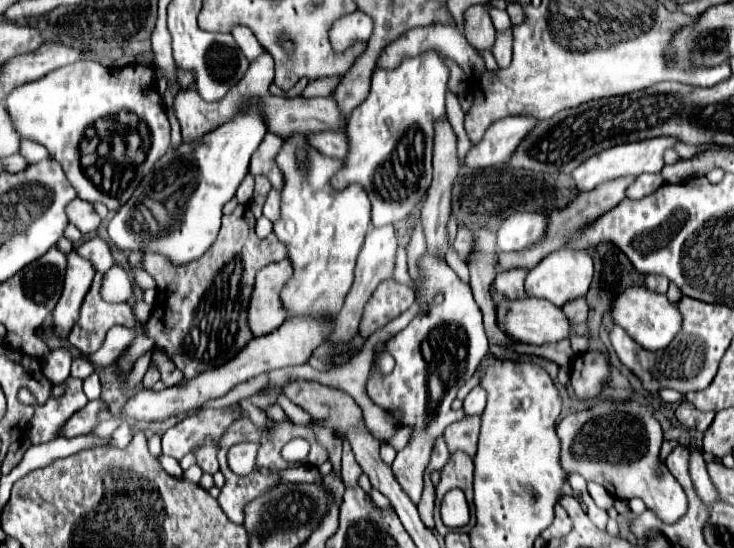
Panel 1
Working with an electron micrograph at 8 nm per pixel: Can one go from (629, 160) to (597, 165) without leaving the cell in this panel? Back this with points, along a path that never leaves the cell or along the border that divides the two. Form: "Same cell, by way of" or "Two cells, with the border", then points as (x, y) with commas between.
Same cell, by way of (613, 160)

